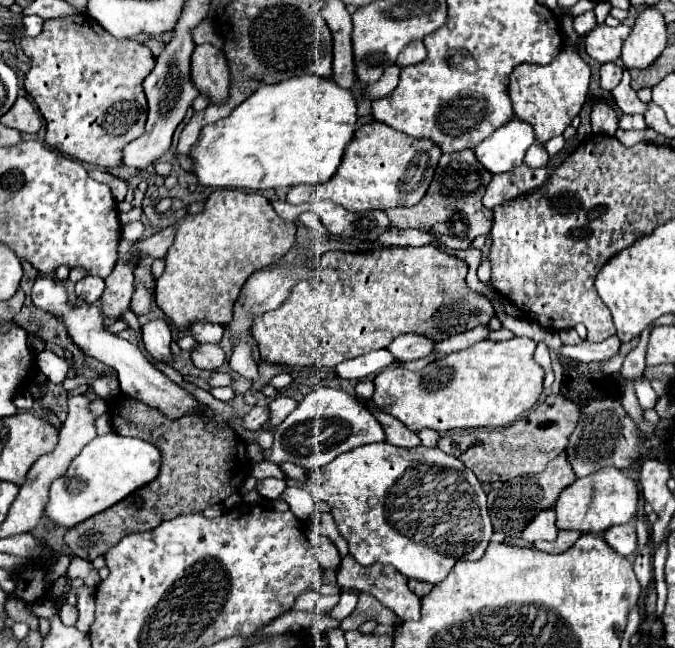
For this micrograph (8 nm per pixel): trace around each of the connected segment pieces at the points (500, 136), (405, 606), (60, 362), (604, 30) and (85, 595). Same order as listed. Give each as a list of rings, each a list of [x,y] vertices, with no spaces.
[[[512,118],[508,124],[500,126],[492,136],[482,140],[474,148],[474,154],[490,174],[502,174],[522,164],[524,154],[532,144],[534,130],[530,128],[530,124]]]
[[[346,556],[342,558],[342,564],[338,568],[338,574],[336,574],[336,580],[338,580],[338,586],[342,590],[354,590],[354,592],[368,592],[372,596],[376,596],[386,608],[390,608],[400,620],[418,620],[420,618],[420,598],[414,596],[408,586],[406,586],[406,578],[396,572],[394,568],[390,566],[384,566],[384,564],[372,564],[370,568],[366,566],[360,566],[352,556]]]
[[[42,350],[38,356],[36,356],[36,364],[38,368],[42,370],[42,374],[54,382],[54,384],[60,384],[66,374],[68,374],[68,362],[64,358],[58,358],[56,354],[52,354],[50,350]]]
[[[606,24],[602,26],[596,26],[588,36],[586,36],[586,42],[584,42],[584,48],[586,48],[586,54],[600,62],[600,64],[606,64],[606,62],[616,62],[620,58],[620,50],[622,50],[622,42],[626,40],[626,36],[630,34],[630,28],[620,24],[616,28],[610,28]]]
[[[80,586],[80,588],[70,588],[70,594],[76,594],[78,596],[78,612],[80,612],[80,618],[76,622],[76,628],[80,632],[88,632],[90,626],[94,624],[94,588],[90,586]]]

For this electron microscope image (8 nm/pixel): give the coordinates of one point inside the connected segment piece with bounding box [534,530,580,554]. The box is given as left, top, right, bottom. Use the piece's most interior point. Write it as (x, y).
(566, 538)

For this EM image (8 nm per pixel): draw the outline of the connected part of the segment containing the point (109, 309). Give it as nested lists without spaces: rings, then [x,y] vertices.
[[[120,262],[114,272],[105,279],[105,288],[100,298],[100,310],[106,318],[120,318],[128,308],[134,294],[134,264]]]

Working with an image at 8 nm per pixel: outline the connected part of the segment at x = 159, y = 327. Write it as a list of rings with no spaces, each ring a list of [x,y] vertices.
[[[166,320],[146,322],[142,326],[142,334],[144,334],[144,348],[154,360],[164,362],[164,364],[174,360],[174,356],[170,352],[172,334],[170,334],[170,324]]]

